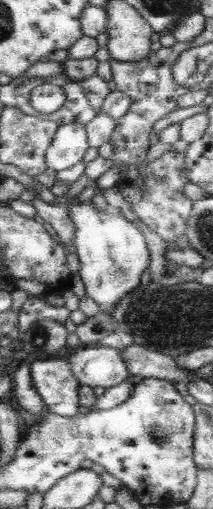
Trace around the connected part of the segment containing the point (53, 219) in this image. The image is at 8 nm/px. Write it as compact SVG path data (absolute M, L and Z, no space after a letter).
M36 196L31 204L37 210L39 220L50 223L51 227L63 244L75 244L75 223L71 217L70 208L64 208L59 205L45 204L39 196Z

